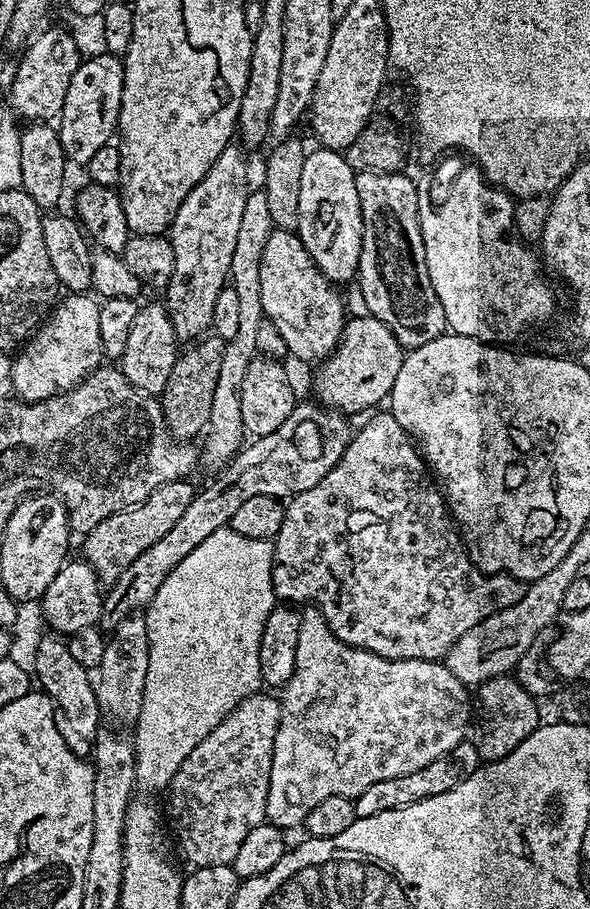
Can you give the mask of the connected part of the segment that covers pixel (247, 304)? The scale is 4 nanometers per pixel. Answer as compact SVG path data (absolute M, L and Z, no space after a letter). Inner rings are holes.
M263 190L249 191L228 271L230 286L239 297L239 329L235 332L234 338L224 341L225 350L219 366L218 384L214 389L210 420L203 437L203 467L205 464L208 468L216 468L215 470L223 469L240 451L246 440L242 426L242 382L246 378L246 369L250 367L250 362L258 355L254 338L258 331L258 322L265 319L262 310L262 253L266 250L266 241L273 231L274 225L266 203L266 194Z

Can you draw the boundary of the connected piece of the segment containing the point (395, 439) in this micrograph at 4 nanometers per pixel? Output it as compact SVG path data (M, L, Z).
M376 410L368 418L357 432L355 429L351 433L346 450L334 470L330 470L330 474L326 474L326 478L322 478L318 486L313 486L311 490L287 501L282 526L274 537L272 546L272 589L276 592L277 601L287 602L292 606L314 606L322 614L322 618L326 618L326 626L330 626L333 634L350 646L391 660L443 661L450 646L454 646L454 642L458 642L458 638L462 638L466 630L474 630L474 626L490 618L490 614L498 614L514 606L514 602L522 602L526 584L512 576L486 573L468 557L468 550L464 547L464 541L448 511L448 505L444 503L444 497L434 483L430 469L412 437L406 430L402 430L402 426L398 426L398 418L394 418L391 411Z

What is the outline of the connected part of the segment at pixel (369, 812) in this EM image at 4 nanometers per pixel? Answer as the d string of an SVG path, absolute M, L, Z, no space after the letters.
M465 738L458 742L458 746L454 746L454 750L446 750L442 758L434 758L434 762L422 766L422 770L414 770L414 774L402 774L402 778L386 778L382 782L374 782L374 786L369 786L367 790L362 790L362 794L354 800L356 815L359 818L370 818L374 814L382 814L382 810L394 810L422 802L426 798L434 798L434 794L446 794L446 790L454 790L458 782L466 782L466 778L470 778L470 774L474 774L481 763L473 741Z

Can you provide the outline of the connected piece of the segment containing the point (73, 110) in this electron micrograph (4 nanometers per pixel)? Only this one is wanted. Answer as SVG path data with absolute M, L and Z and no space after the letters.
M110 52L81 59L74 78L70 78L70 90L66 90L64 105L58 117L58 131L62 150L73 164L86 166L98 149L113 143L120 126L122 86L124 85L124 61Z

